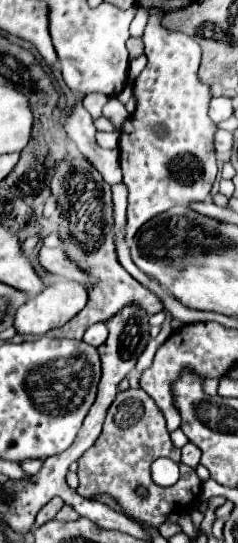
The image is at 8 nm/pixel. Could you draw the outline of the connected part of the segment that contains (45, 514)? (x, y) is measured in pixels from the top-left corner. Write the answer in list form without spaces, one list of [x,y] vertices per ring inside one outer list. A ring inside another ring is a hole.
[[[55,497],[55,499],[51,499],[39,513],[37,513],[37,521],[35,521],[35,527],[39,527],[39,525],[43,525],[43,523],[47,523],[47,521],[53,521],[55,519],[55,515],[61,511],[61,507],[63,507],[65,503],[63,503],[63,499],[59,499],[59,497]]]

